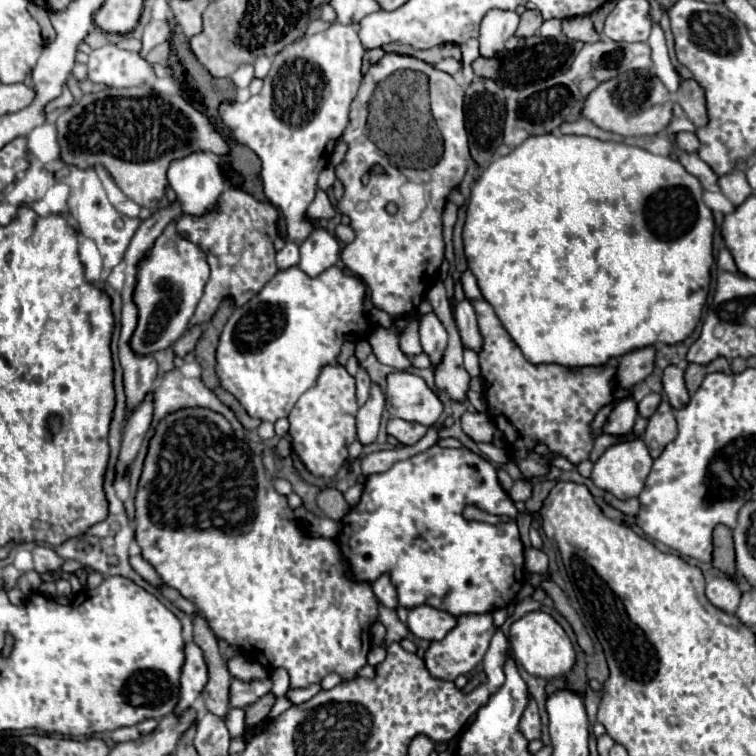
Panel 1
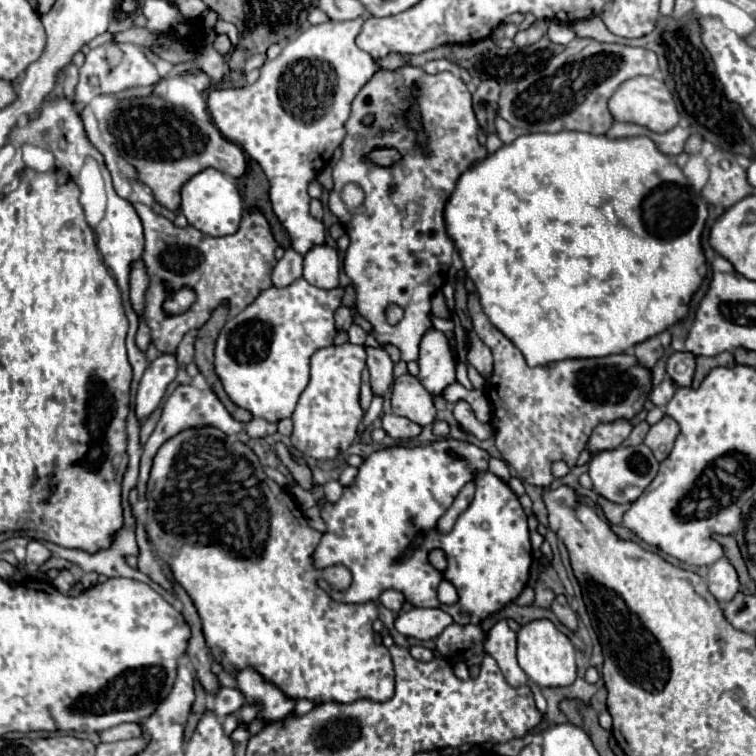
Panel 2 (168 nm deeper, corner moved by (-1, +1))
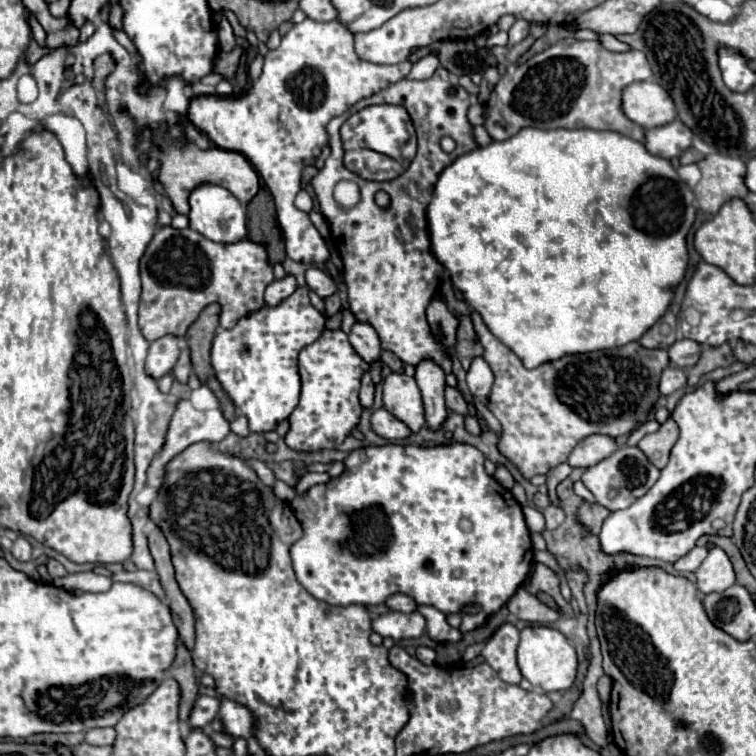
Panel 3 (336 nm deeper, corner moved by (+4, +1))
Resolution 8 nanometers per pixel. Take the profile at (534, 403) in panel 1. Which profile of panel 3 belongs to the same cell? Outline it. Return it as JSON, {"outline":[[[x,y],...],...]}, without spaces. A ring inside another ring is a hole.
{"outline":[[[472,311],[470,317],[478,341],[484,347],[484,359],[494,371],[488,409],[502,425],[498,451],[528,481],[564,463],[578,441],[588,435],[628,435],[640,421],[646,421],[660,397],[658,379],[662,369],[670,363],[662,349],[646,351],[638,347],[638,343],[628,343],[606,351],[566,355],[528,371],[522,361],[488,331],[476,311]]]}

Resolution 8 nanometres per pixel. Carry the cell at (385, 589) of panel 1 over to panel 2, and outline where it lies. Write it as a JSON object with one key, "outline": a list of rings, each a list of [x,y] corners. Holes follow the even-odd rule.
{"outline":[[[395,589],[383,591],[381,597],[379,597],[379,601],[381,601],[381,605],[385,605],[387,609],[391,609],[393,613],[399,613],[401,607],[403,607],[403,603],[405,603],[403,593],[401,593],[401,591],[395,591]]]}

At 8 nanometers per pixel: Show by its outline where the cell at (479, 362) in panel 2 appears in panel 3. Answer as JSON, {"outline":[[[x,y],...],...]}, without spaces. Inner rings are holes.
{"outline":[[[476,357],[468,369],[466,375],[468,389],[472,395],[476,395],[482,403],[488,401],[488,393],[494,383],[494,373],[490,371],[490,365],[484,361],[484,357]]]}

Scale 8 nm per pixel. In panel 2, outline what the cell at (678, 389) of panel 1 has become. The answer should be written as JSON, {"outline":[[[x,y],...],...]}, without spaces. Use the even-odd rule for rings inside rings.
{"outline":[[[689,351],[673,353],[667,361],[667,373],[679,387],[689,387],[695,373],[695,355]]]}

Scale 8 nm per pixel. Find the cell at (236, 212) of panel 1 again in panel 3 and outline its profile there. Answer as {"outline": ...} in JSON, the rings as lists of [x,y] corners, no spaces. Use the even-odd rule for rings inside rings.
{"outline":[[[158,227],[140,259],[140,279],[144,289],[140,295],[138,325],[146,341],[156,341],[164,335],[184,337],[200,311],[210,303],[220,303],[222,327],[234,327],[234,323],[238,323],[238,319],[242,319],[246,311],[254,311],[264,305],[264,289],[266,283],[274,281],[274,273],[266,247],[262,243],[254,243],[250,239],[240,239],[236,243],[214,243],[192,229],[178,231],[174,227]]]}

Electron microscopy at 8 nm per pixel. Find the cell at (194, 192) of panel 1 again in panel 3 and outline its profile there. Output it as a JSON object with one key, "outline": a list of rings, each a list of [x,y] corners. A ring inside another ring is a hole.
{"outline":[[[202,183],[190,193],[190,229],[198,231],[210,241],[216,243],[234,243],[246,237],[246,207],[224,187],[214,183]]]}

